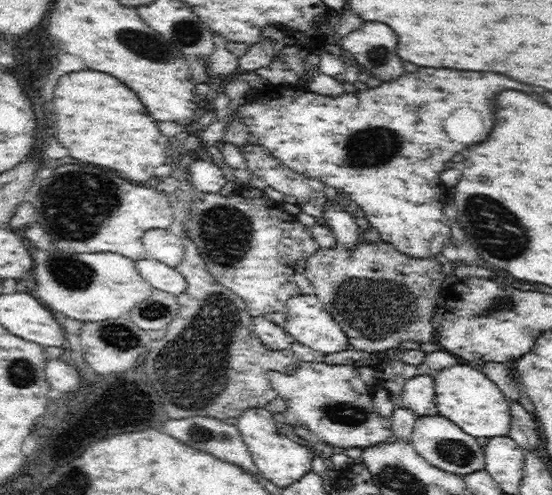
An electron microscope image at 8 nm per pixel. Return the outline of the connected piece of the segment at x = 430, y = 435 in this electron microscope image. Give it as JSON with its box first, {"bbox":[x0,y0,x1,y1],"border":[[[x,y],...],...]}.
{"bbox":[410,414,485,477],"border":[[[439,414],[419,416],[415,421],[411,436],[410,443],[417,454],[440,470],[464,477],[485,468],[484,448],[479,446],[474,437],[463,432],[460,426],[444,416]]]}

